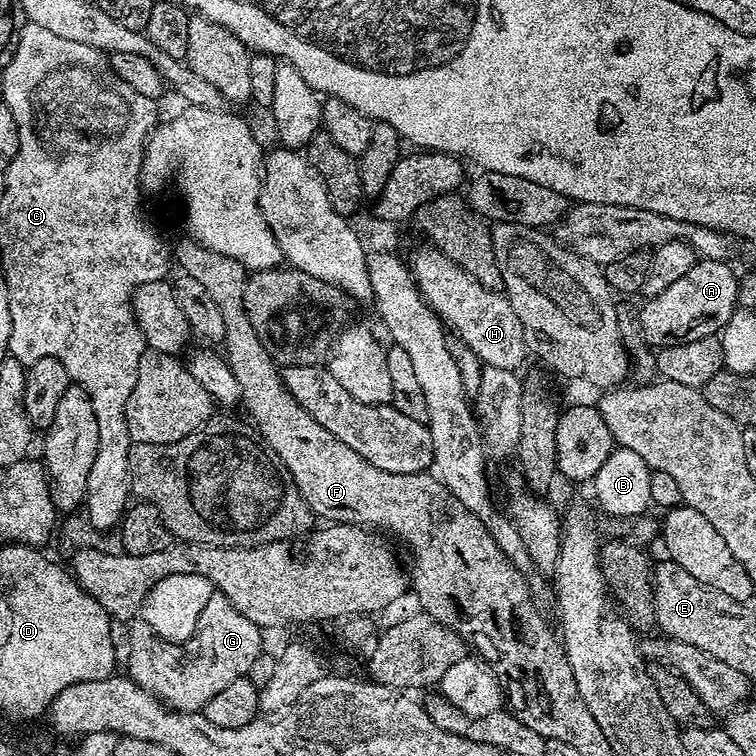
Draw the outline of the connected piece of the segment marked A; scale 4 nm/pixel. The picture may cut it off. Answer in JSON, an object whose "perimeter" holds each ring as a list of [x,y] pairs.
{"perimeter":[[[697,259],[696,264],[690,266],[690,270],[686,270],[686,274],[682,274],[682,278],[678,278],[678,282],[666,286],[666,290],[662,290],[662,294],[645,299],[643,301],[645,304],[644,306],[642,304],[639,313],[642,332],[645,334],[647,344],[651,345],[653,349],[659,350],[675,344],[685,344],[698,338],[716,336],[726,326],[732,312],[738,307],[736,297],[738,276],[737,273],[732,273],[730,265],[731,263],[722,260]]]}

